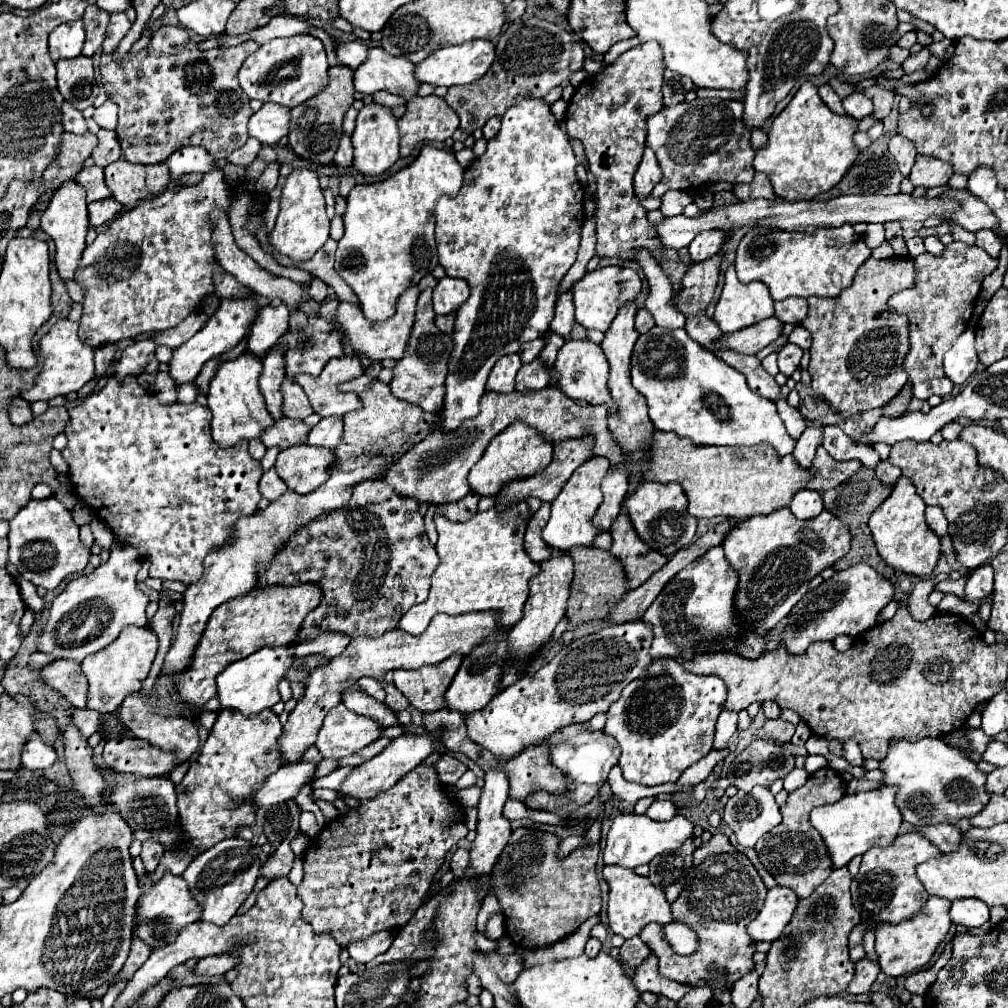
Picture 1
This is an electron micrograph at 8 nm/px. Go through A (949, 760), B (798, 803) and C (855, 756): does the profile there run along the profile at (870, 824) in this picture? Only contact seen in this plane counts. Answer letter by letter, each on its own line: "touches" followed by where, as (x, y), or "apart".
A: touches (895, 798)
B: touches (820, 832)
C: apart

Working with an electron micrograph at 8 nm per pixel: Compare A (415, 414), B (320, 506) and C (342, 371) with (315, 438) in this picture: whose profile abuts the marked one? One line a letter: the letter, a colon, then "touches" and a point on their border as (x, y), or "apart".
A: touches (342, 433)
B: apart
C: touches (333, 415)

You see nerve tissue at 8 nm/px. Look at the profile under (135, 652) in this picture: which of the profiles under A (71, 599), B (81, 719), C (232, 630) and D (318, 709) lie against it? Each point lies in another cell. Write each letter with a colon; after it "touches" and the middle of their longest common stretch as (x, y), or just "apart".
A: touches (114, 640)
B: touches (94, 709)
C: apart
D: apart

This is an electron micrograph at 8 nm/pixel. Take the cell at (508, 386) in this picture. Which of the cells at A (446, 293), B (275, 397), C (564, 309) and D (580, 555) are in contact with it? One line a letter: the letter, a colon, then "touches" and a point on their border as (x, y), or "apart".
A: apart
B: apart
C: apart
D: apart

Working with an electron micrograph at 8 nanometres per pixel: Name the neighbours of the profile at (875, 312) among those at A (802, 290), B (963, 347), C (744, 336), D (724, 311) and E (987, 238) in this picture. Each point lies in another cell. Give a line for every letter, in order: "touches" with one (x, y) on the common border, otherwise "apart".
A: touches (825, 296)
B: apart
C: touches (779, 319)
D: touches (773, 308)
E: apart

